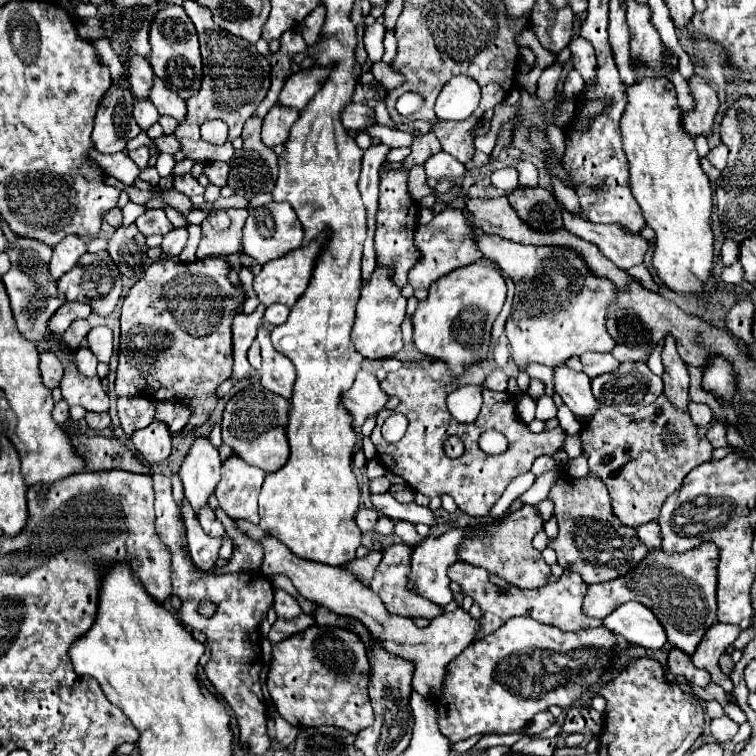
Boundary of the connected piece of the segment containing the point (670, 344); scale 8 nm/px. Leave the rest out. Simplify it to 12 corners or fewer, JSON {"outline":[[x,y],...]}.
{"outline":[[676,343],[662,351],[664,395],[674,409],[688,411],[690,379]]}

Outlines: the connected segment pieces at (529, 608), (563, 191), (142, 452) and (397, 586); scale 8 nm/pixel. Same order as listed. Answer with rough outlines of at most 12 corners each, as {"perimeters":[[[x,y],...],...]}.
{"perimeters":[[[458,559],[448,567],[482,611],[476,641],[518,615],[562,631],[596,627],[580,607],[588,585],[518,589]],[[552,179],[556,199],[582,219],[578,197],[562,181]],[[162,423],[132,435],[146,465],[168,459],[172,437]],[[392,543],[370,589],[390,613],[434,619],[442,605],[412,595],[412,549]]]}

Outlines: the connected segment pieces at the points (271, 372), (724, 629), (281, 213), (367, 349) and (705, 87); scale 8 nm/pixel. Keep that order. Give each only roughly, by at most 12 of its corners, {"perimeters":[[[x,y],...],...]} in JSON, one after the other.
{"perimeters":[[[264,325],[256,337],[262,347],[260,383],[290,399],[296,369],[272,347]],[[714,623],[702,637],[692,663],[706,669],[726,692],[734,685],[719,667],[720,655],[734,643],[738,625]],[[288,203],[248,207],[244,253],[268,263],[302,245]],[[376,267],[362,285],[352,341],[366,359],[402,349],[406,299]],[[702,75],[688,87],[694,109],[682,113],[682,129],[692,139],[712,133],[720,99]]]}

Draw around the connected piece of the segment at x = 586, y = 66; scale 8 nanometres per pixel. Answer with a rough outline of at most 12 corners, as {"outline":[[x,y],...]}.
{"outline":[[582,35],[570,41],[572,65],[592,81],[596,75],[596,57],[592,43]]}

